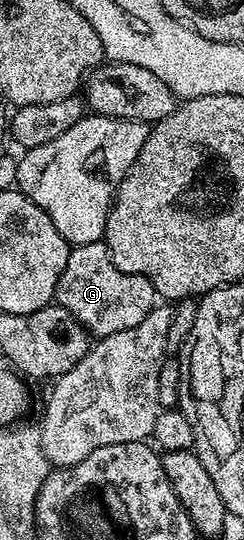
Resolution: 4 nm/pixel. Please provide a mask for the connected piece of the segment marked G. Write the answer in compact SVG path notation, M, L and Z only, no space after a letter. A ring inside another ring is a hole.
M100 241L72 246L69 261L65 261L65 273L61 273L57 281L54 302L68 311L92 336L102 337L141 325L157 305L157 296L145 277L121 273L121 269L113 265L113 257L109 257L106 242Z

